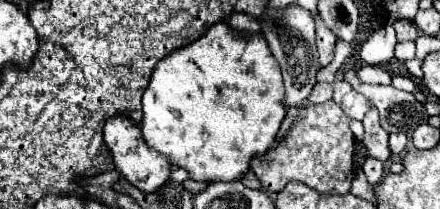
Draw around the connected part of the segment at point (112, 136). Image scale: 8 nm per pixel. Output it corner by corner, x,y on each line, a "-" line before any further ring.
113,117
113,119
107,119
105,123
105,143
113,155
113,163
117,167
117,171
131,183
135,185
137,189
149,193
149,191
157,191
157,187
163,187
165,181
169,179
171,175
171,165
169,165
169,159
151,151
141,135
141,129
127,117

